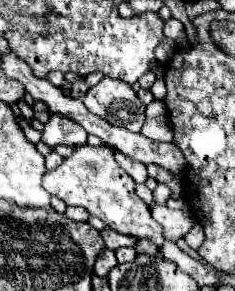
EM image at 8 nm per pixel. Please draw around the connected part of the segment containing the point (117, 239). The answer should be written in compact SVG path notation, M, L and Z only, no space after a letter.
M105 227L105 229L101 231L101 235L103 235L105 245L107 245L109 249L113 249L113 251L119 249L119 247L135 247L135 245L137 245L137 239L125 237L125 235L117 233L117 231L111 231L109 227Z

